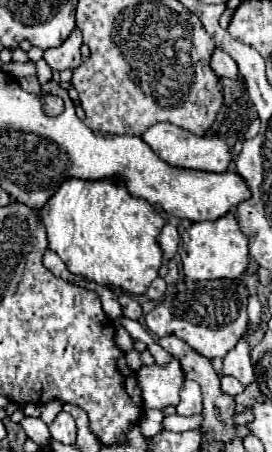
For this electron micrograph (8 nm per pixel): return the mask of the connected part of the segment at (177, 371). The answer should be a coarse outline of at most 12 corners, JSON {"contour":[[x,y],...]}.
{"contour":[[177,359],[143,365],[137,385],[145,409],[179,403],[183,371]]}

